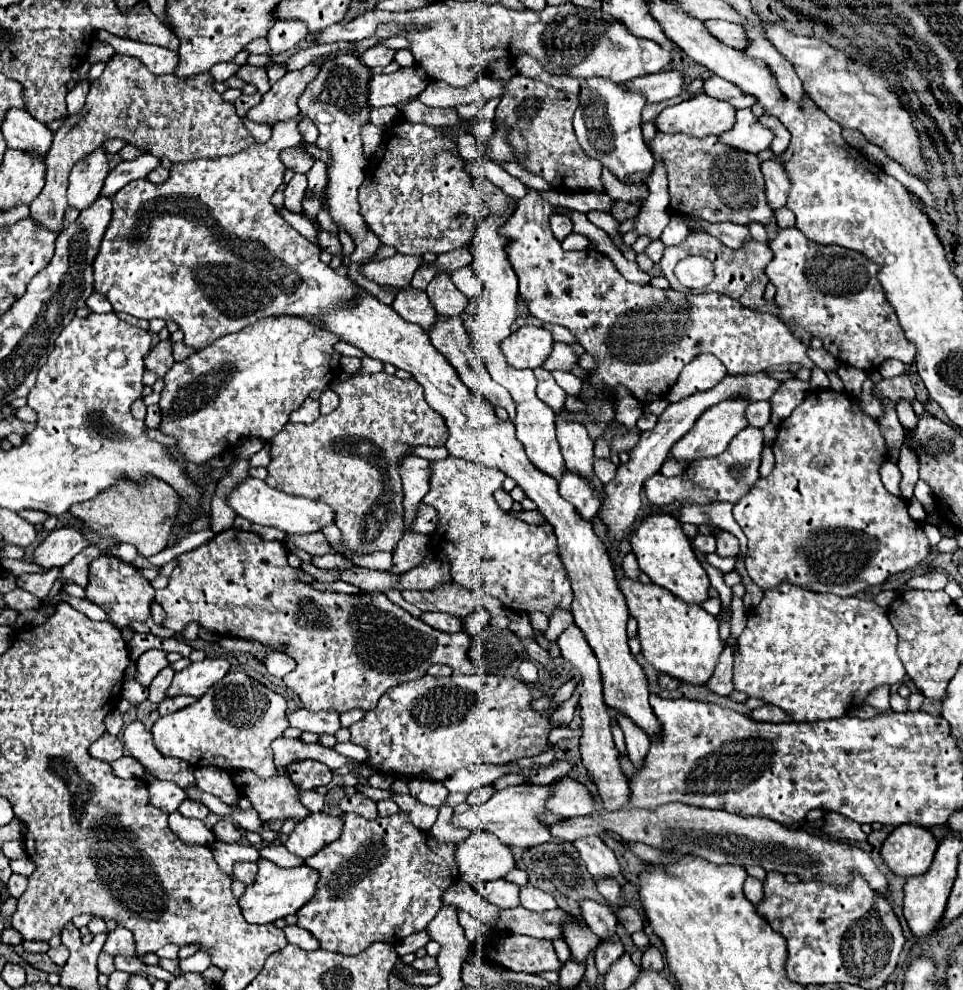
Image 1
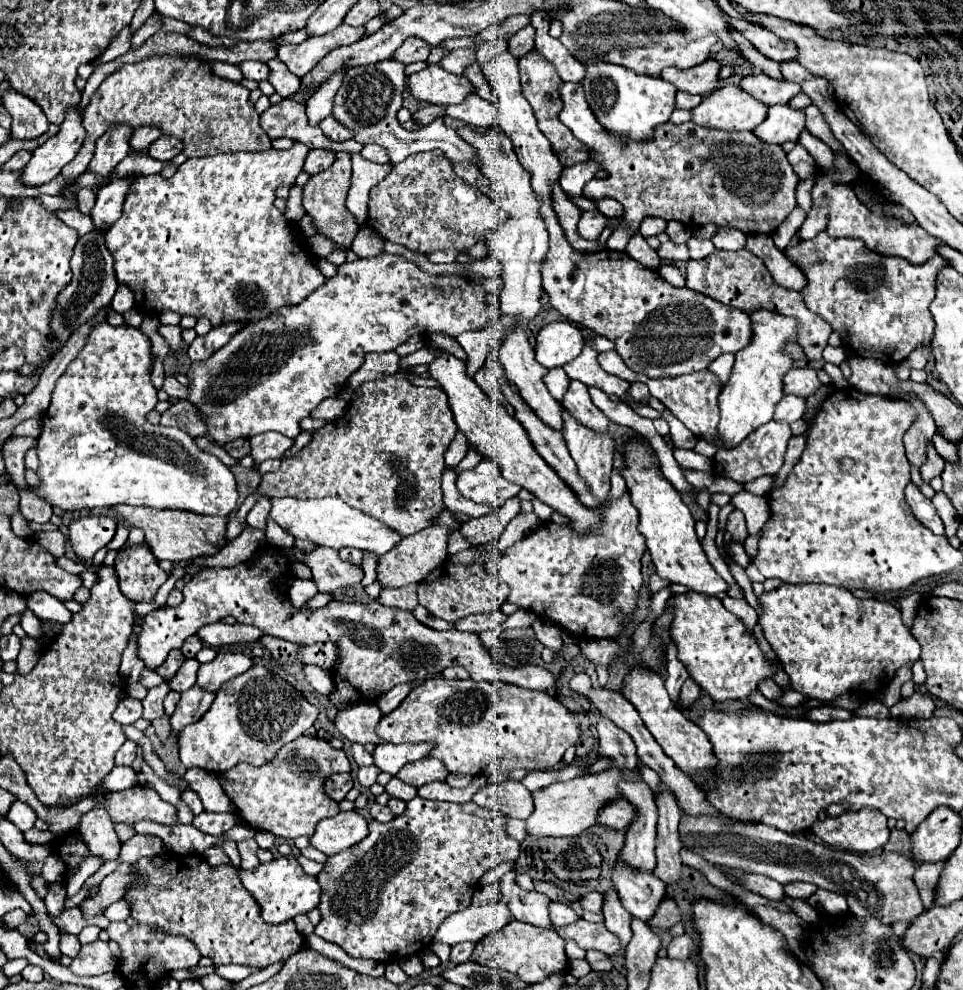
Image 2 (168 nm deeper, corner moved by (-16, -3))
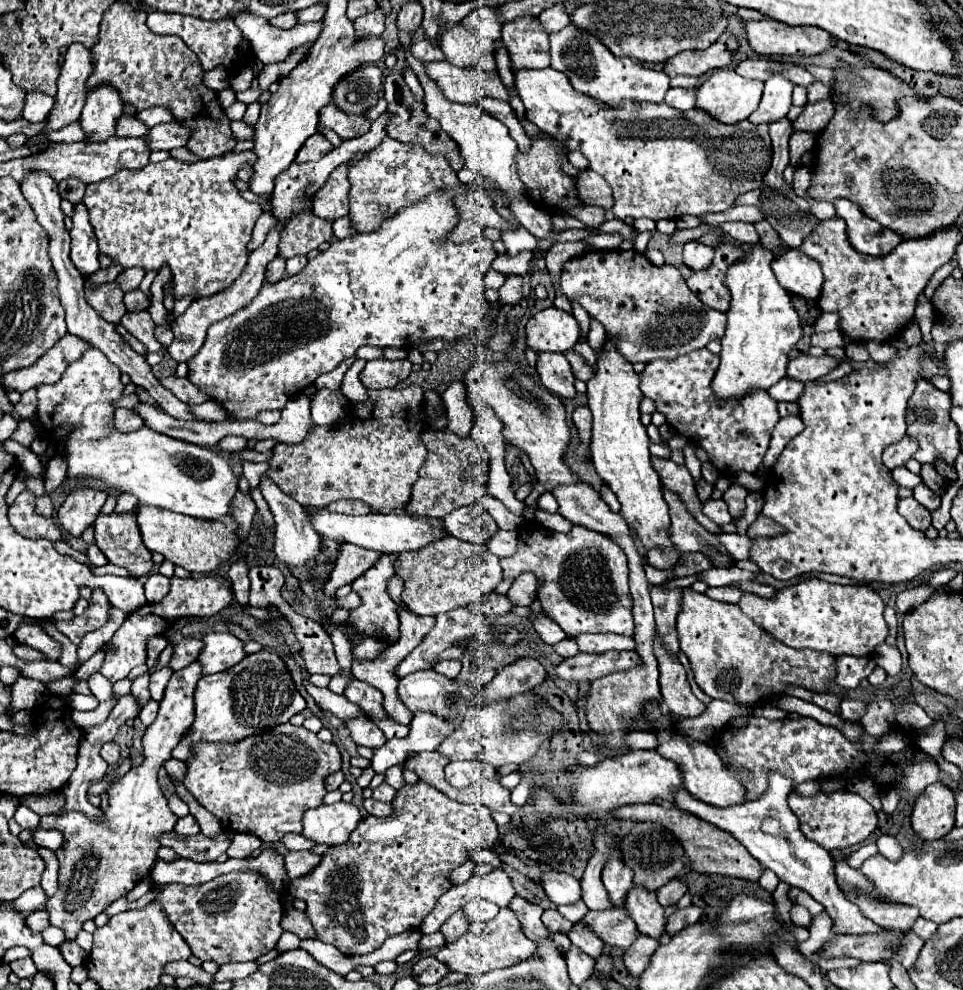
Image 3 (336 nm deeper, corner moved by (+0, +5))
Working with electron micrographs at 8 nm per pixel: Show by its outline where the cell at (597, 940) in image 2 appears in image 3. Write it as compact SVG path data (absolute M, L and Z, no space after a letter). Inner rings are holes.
M612 908L612 910L600 910L600 912L594 910L594 912L588 912L584 920L602 942L614 948L628 948L640 936L640 932L636 930L636 924L632 922L632 918L624 908Z

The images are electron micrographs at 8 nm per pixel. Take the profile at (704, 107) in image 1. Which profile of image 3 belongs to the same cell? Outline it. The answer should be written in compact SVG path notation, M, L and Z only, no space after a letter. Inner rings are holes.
M714 70L712 76L708 80L704 80L698 88L696 88L696 108L706 110L712 118L724 122L724 124L734 124L740 120L746 120L760 104L762 98L762 82L756 80L746 80L740 74L736 74L734 70Z

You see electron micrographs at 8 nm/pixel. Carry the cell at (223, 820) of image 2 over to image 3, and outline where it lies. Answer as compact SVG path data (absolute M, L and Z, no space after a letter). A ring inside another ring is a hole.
M188 814L184 818L178 818L174 832L180 834L180 836L192 836L192 834L200 834L200 828L198 828L198 822L194 820L194 816Z

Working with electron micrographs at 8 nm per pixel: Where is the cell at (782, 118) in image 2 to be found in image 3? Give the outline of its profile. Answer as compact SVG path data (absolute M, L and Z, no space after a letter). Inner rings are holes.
M784 76L768 78L768 82L764 86L762 102L748 120L770 124L774 120L784 118L792 106L792 88L794 88L794 84L788 82L788 78L784 78Z

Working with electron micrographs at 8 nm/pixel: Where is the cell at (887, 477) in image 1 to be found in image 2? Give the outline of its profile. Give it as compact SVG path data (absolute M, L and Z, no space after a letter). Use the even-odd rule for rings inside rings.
M910 482L906 486L906 500L914 512L914 516L928 528L932 530L934 534L944 534L944 522L940 520L940 516L936 516L936 508L932 506L932 502L920 492L920 488Z

